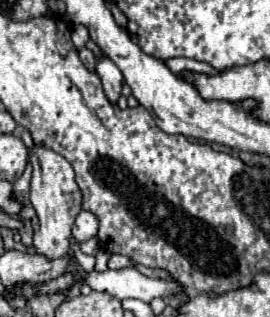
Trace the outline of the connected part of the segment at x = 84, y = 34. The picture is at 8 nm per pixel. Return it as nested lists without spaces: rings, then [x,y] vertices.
[[[76,25],[71,34],[72,42],[80,50],[90,40],[88,29],[84,25]]]

